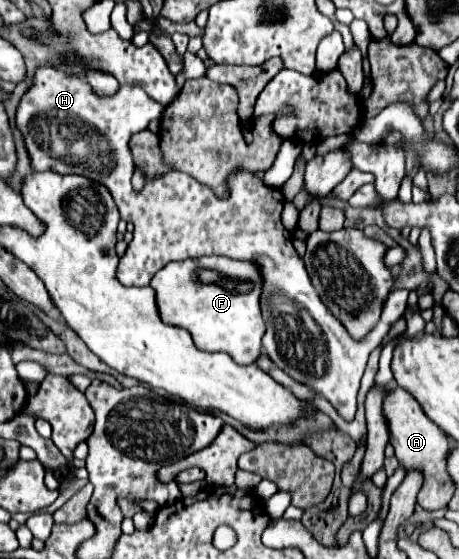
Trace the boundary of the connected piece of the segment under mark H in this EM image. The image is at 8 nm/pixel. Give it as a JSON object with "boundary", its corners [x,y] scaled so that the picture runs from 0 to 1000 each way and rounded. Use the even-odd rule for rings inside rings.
{"boundary":[[[122,107],[122,111],[96,111],[78,122],[70,150],[52,165],[35,193],[35,229],[52,243],[52,261],[61,268],[70,304],[78,308],[122,304],[131,311],[161,308],[235,333],[261,376],[266,394],[279,394],[292,401],[292,426],[279,436],[279,447],[261,462],[261,476],[257,476],[257,501],[270,512],[322,512],[331,494],[344,483],[353,483],[366,469],[405,465],[405,462],[471,454],[471,458],[492,458],[505,465],[540,465],[540,469],[562,472],[566,490],[575,497],[575,526],[566,530],[566,551],[571,551],[571,569],[580,580],[580,597],[571,605],[571,619],[580,633],[606,658],[614,658],[645,683],[658,683],[667,691],[675,687],[675,694],[684,694],[715,719],[723,719],[736,741],[763,755],[776,741],[776,705],[784,698],[784,680],[789,680],[802,637],[828,615],[828,608],[850,590],[850,583],[880,562],[889,547],[889,519],[854,522],[841,537],[841,555],[832,555],[832,565],[824,580],[810,587],[810,594],[789,608],[771,608],[758,597],[758,590],[745,583],[745,576],[715,555],[715,547],[706,547],[706,540],[697,537],[697,526],[680,512],[675,494],[662,479],[662,469],[649,458],[645,444],[636,440],[636,419],[627,419],[610,397],[619,351],[606,336],[580,333],[566,318],[558,318],[540,304],[510,304],[492,318],[497,354],[475,354],[458,340],[458,333],[436,329],[410,311],[366,308],[331,326],[318,326],[314,340],[296,347],[283,326],[292,311],[292,297],[288,297],[288,275],[279,268],[279,250],[288,247],[288,240],[314,233],[327,222],[327,215],[353,211],[353,204],[357,204],[357,190],[349,190],[349,182],[314,168],[314,161],[305,161],[301,154],[261,154],[248,172],[214,172],[205,168],[196,150],[183,143],[174,118]]]}

